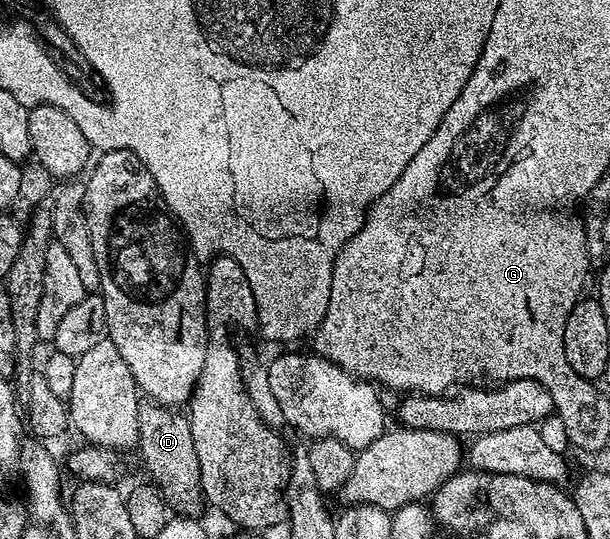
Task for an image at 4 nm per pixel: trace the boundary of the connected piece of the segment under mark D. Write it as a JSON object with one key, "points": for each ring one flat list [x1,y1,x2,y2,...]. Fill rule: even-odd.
{"points":[[148,398,139,406,139,438,137,448,141,460,149,471,148,479,156,484,161,497,178,517,193,518,198,515,203,497,199,458,195,454,195,438,191,438,191,426,184,411,167,404,158,404]]}

